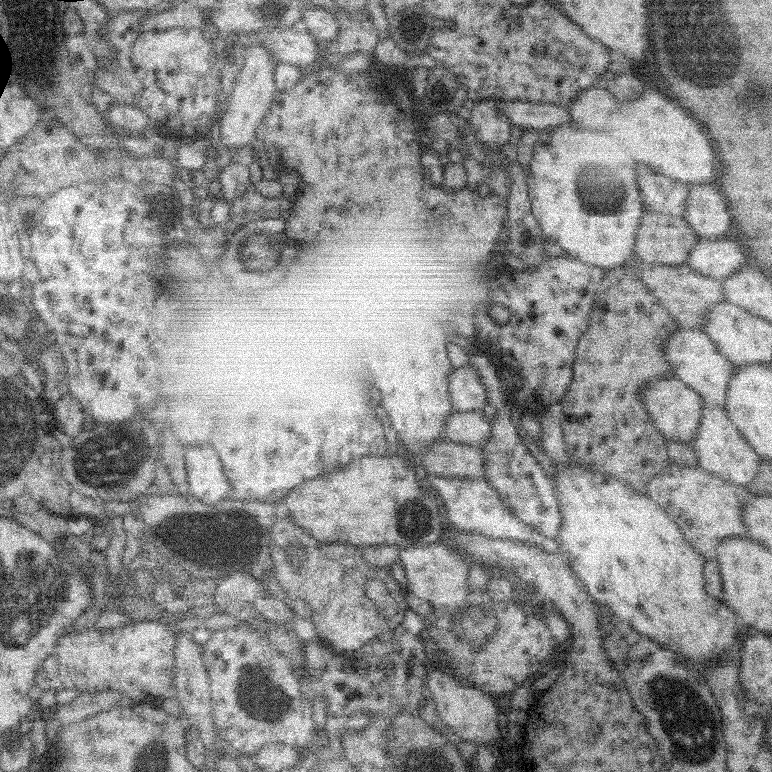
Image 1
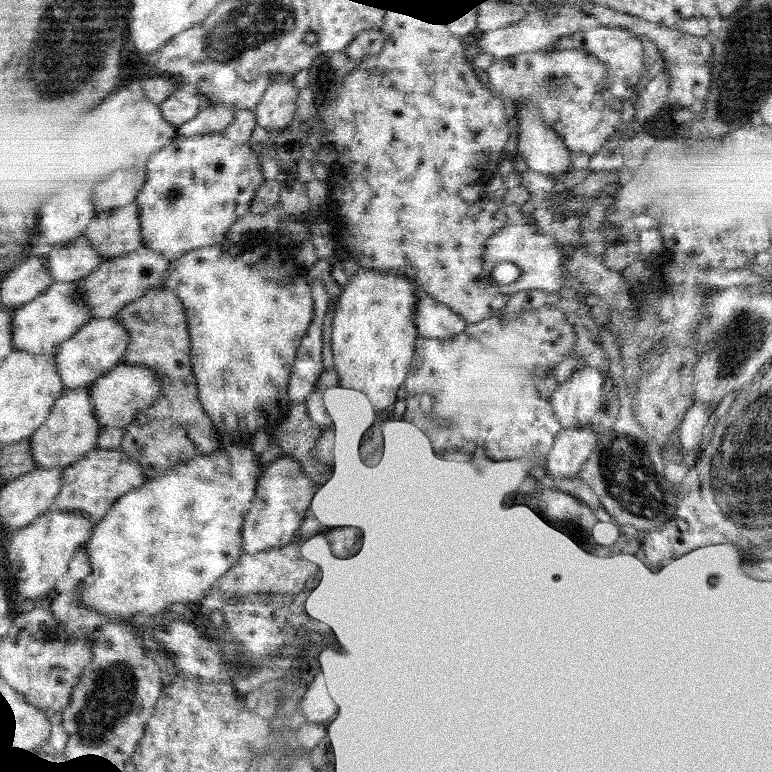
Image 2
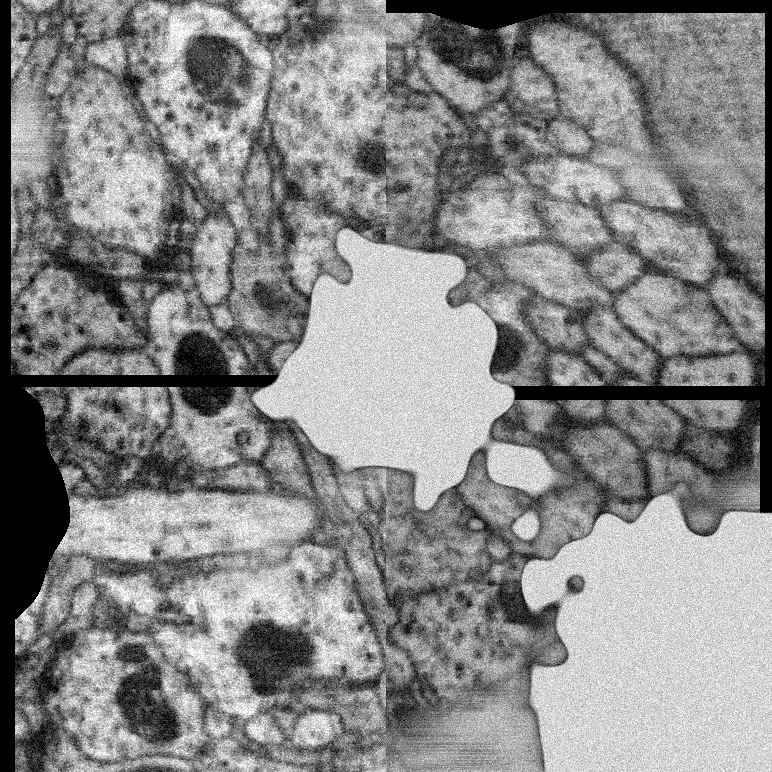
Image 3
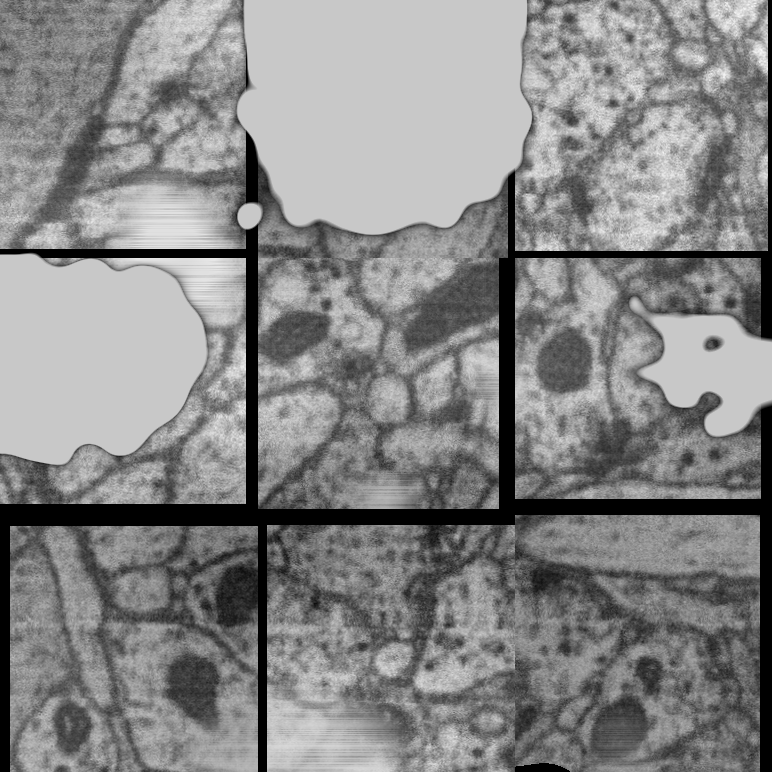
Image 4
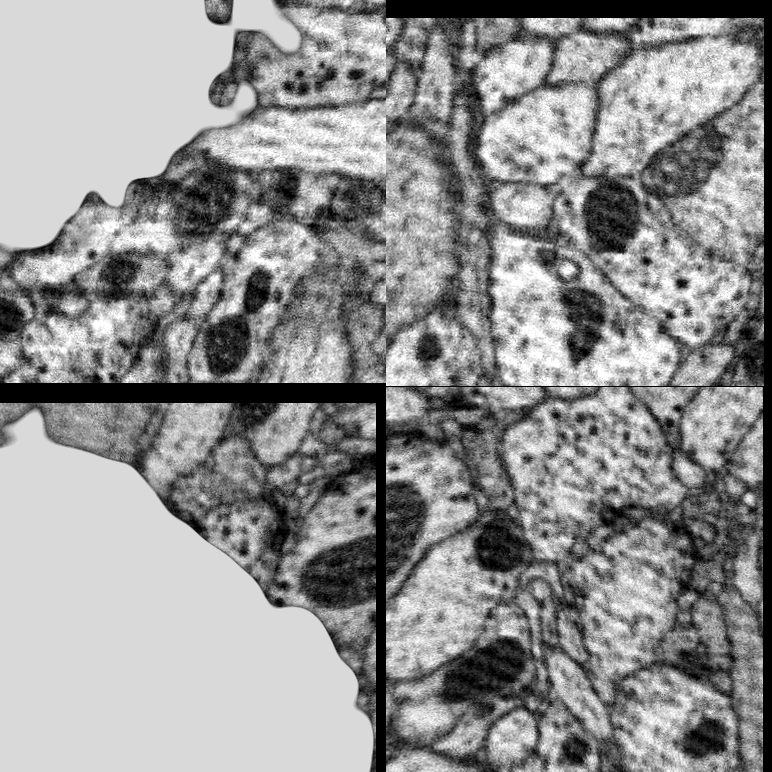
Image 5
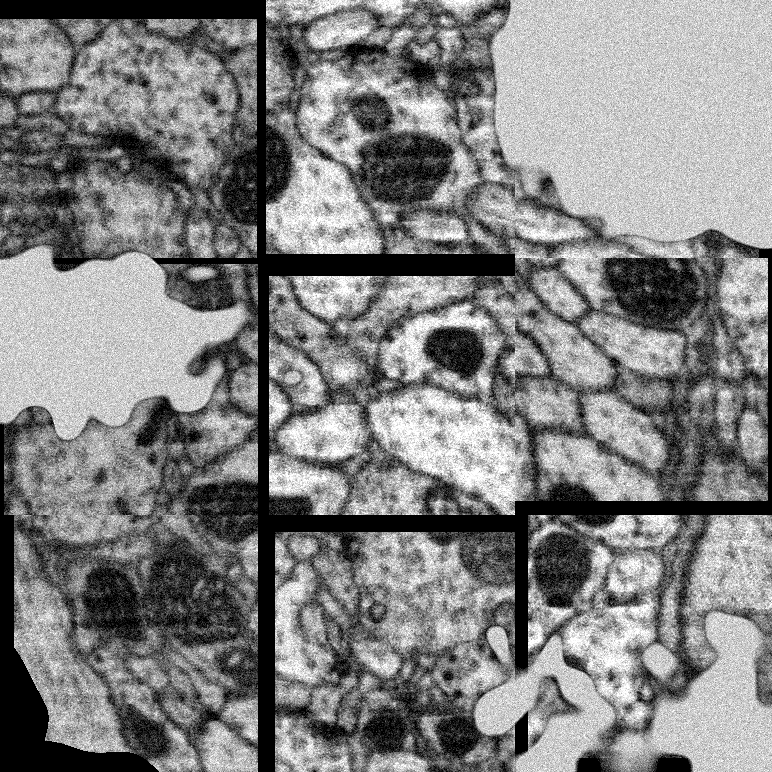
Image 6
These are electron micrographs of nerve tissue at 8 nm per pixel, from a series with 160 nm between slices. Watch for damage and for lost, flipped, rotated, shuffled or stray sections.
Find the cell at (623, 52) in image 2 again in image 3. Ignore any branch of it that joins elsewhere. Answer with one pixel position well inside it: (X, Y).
(113, 53)

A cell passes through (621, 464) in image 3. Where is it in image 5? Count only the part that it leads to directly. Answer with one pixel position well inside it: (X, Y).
(580, 57)

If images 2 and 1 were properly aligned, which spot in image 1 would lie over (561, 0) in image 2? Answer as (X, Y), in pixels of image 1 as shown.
(218, 0)

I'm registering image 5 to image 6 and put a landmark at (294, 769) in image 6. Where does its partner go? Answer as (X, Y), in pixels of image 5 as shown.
(102, 357)

